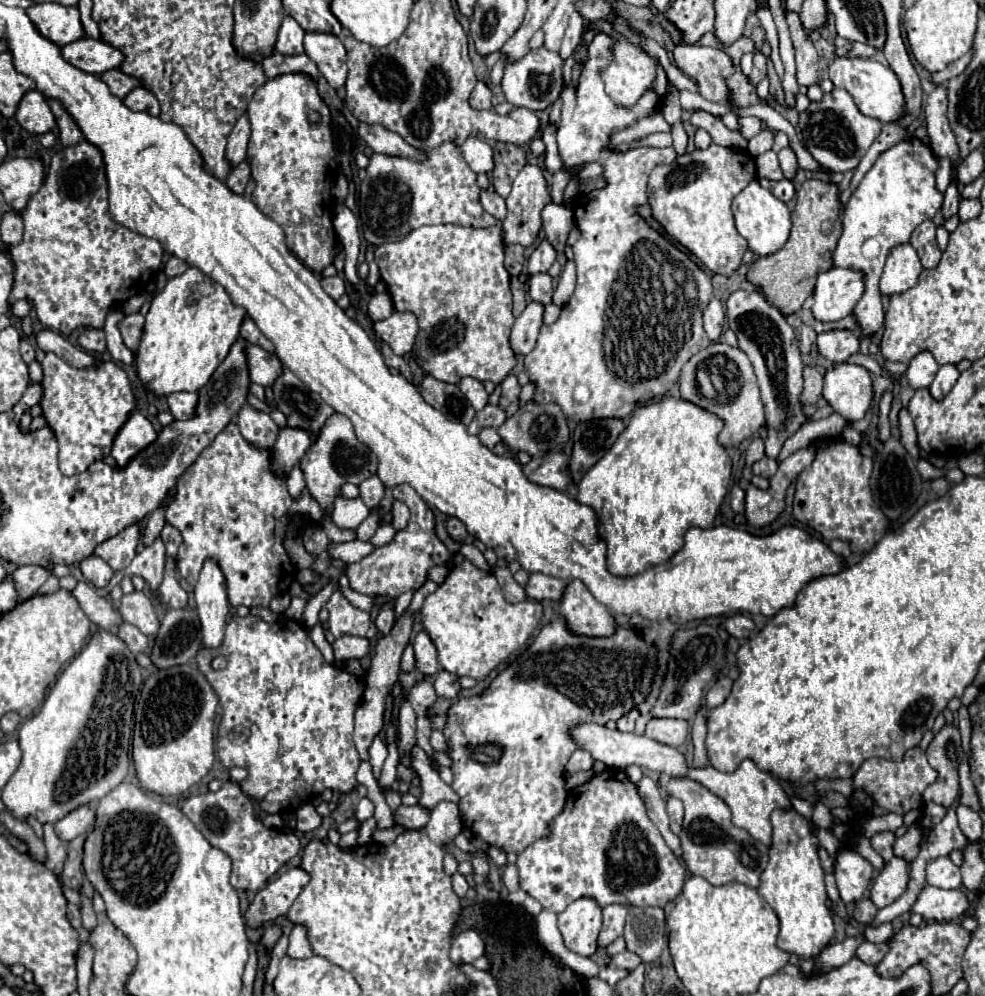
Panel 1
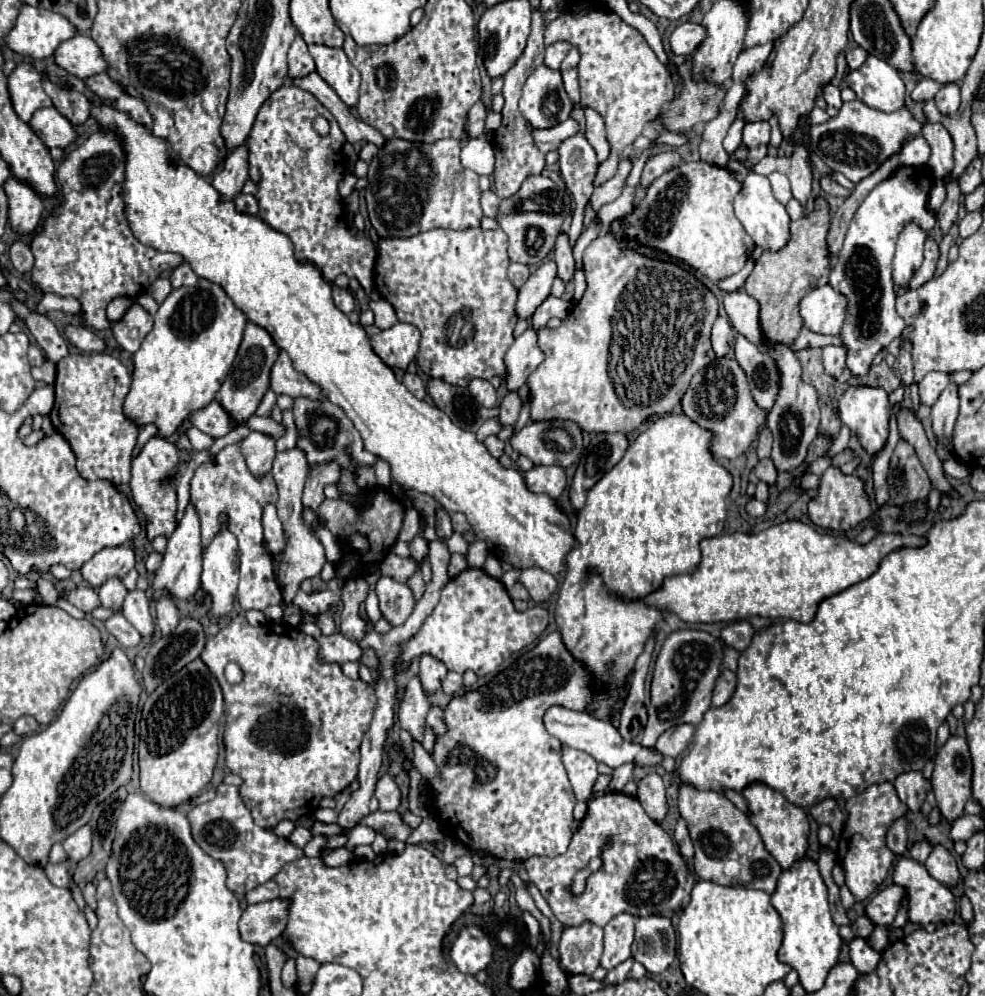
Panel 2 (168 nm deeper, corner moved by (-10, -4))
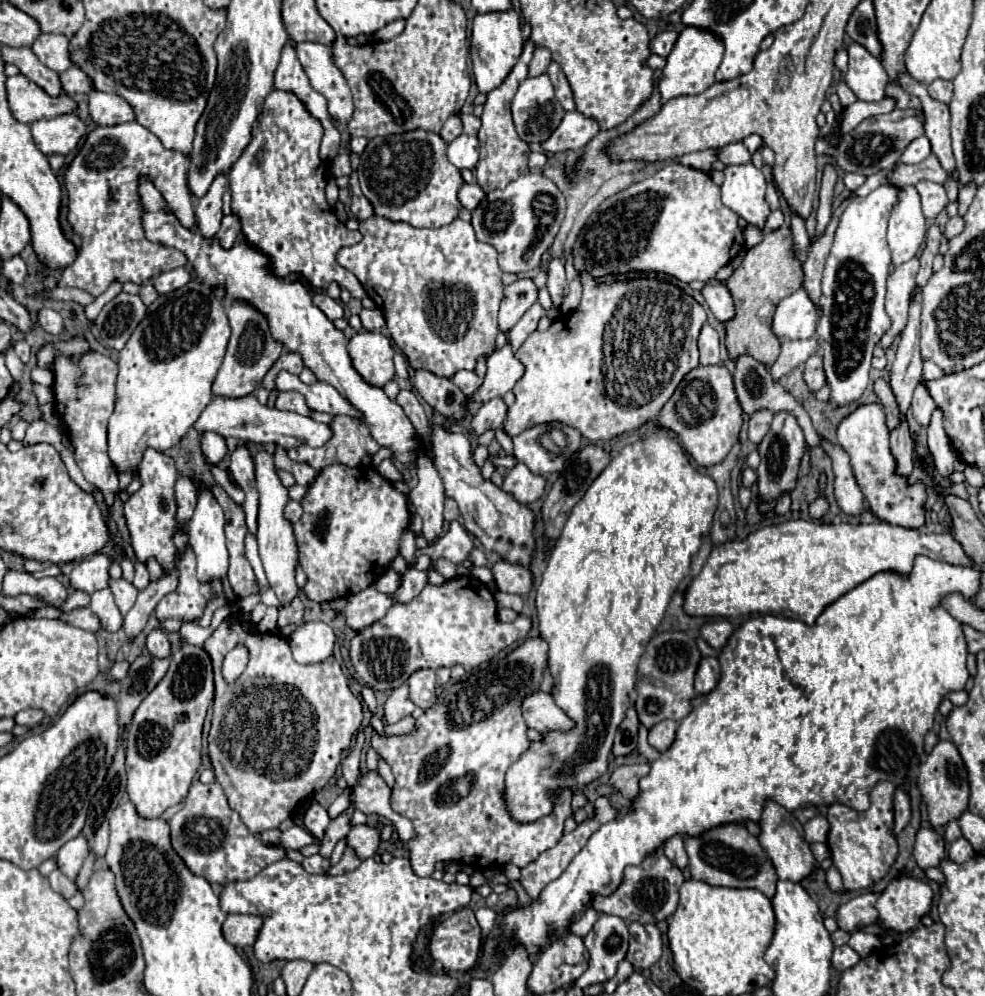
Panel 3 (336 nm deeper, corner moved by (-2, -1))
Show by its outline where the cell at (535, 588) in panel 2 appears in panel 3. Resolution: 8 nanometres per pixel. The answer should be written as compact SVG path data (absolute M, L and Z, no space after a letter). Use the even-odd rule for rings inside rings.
M499 560L491 568L491 572L493 572L497 588L501 592L511 592L511 594L525 596L533 588L533 572L529 568L525 568L525 566L509 564L505 560Z

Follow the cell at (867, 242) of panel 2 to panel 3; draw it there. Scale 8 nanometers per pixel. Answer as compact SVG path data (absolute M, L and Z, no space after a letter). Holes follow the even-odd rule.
M883 184L865 198L855 196L841 214L833 248L825 262L823 296L819 300L823 316L817 334L823 348L825 376L831 386L831 402L835 406L845 406L861 398L871 370L873 348L891 326L883 308L885 284L891 268L885 232L889 214L897 204L897 194L897 186Z

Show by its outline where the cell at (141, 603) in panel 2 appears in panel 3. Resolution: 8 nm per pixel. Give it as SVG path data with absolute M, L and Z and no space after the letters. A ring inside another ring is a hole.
M121 578L121 580L111 580L111 582L109 582L109 588L111 588L113 596L115 596L115 604L117 604L117 608L119 608L121 614L125 616L125 614L131 610L133 602L137 600L139 590L137 590L133 584L125 582L123 578Z

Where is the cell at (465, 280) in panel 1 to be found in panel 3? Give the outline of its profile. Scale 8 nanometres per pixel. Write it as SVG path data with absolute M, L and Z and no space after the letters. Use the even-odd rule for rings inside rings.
M371 216L369 220L359 222L359 230L363 240L355 246L341 248L337 262L351 270L363 284L367 296L383 312L393 342L401 348L415 370L427 368L439 378L453 378L459 370L475 370L479 358L487 358L495 352L495 338L499 334L497 312L503 298L503 272L497 264L497 250L485 242L477 242L471 222L457 218L447 226L431 230Z

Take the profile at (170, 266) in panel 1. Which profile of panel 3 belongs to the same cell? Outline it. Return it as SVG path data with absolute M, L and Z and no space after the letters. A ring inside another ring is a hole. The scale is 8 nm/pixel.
M175 268L169 272L163 272L155 278L155 288L159 294L169 294L181 286L185 286L191 280L191 274L185 268Z

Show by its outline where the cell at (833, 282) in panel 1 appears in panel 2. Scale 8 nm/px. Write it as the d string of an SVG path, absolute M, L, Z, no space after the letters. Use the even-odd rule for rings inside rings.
M823 285L823 287L815 287L813 291L809 291L801 301L799 301L799 317L803 319L803 327L807 327L813 333L821 333L821 335L837 335L841 331L841 325L845 321L845 297L841 297L841 293L837 293L831 285Z

